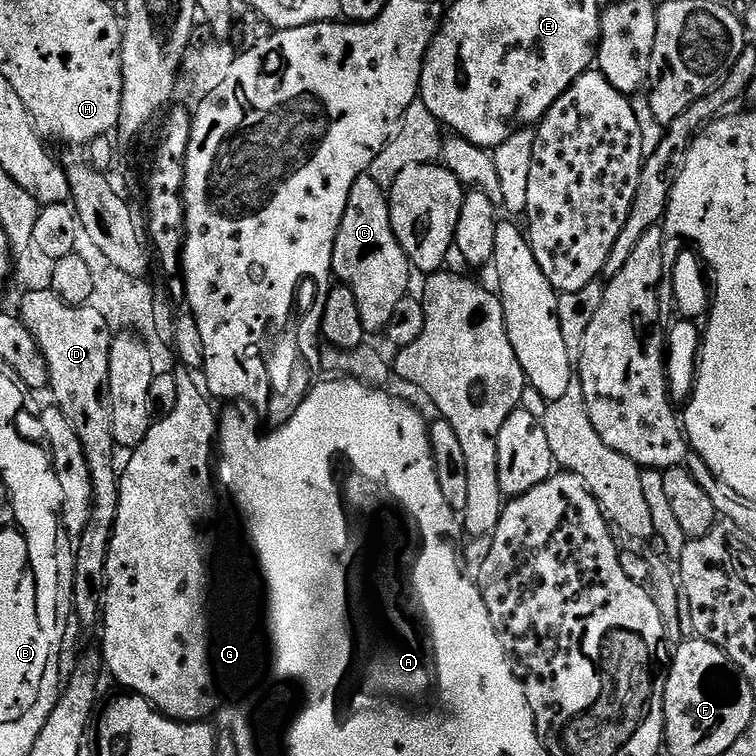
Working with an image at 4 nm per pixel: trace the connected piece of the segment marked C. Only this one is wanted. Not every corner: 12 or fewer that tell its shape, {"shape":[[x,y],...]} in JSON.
{"shape":[[352,183],[332,266],[365,329],[387,329],[410,261],[385,189]]}

